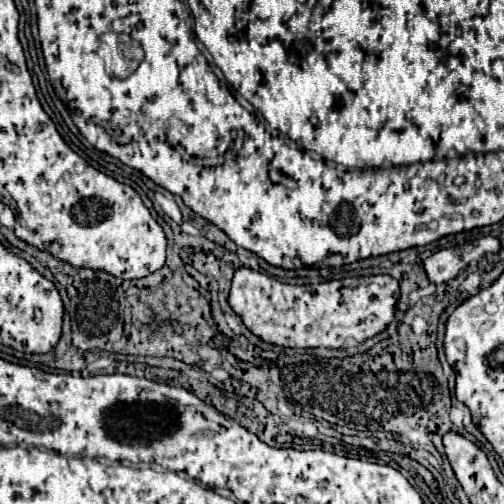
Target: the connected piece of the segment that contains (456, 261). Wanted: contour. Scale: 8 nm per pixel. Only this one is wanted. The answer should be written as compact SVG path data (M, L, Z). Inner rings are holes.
M495 236L477 238L471 244L463 244L451 250L441 250L425 260L425 272L431 282L441 284L457 278L469 264L477 264L487 254L497 254L501 250L501 242Z

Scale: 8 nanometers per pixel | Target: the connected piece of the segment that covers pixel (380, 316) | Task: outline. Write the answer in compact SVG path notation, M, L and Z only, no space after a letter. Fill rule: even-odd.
M239 268L231 282L229 306L263 342L281 348L343 348L347 338L365 342L387 330L399 304L399 282L391 276L331 280L311 286L289 286L261 272Z

